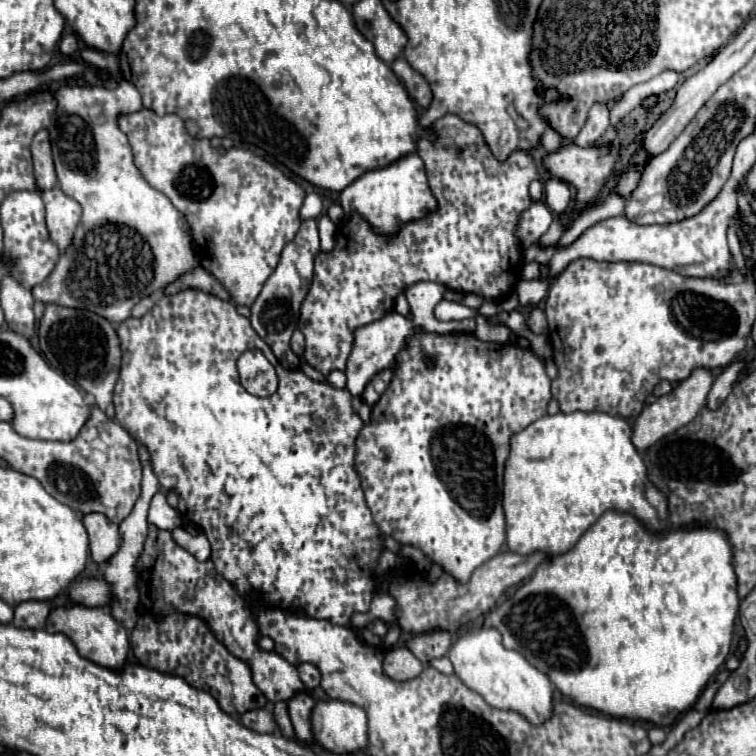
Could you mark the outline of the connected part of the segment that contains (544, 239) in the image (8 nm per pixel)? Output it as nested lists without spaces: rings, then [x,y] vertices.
[[[556,219],[556,221],[550,225],[550,229],[540,237],[540,245],[552,245],[552,243],[556,243],[562,235],[564,235],[562,219]]]

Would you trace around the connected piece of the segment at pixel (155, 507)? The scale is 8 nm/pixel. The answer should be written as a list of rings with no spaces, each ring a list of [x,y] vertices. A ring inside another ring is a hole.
[[[156,493],[150,501],[148,509],[148,523],[162,529],[162,531],[172,531],[174,527],[180,527],[182,517],[176,509],[172,509],[166,501],[164,493]]]

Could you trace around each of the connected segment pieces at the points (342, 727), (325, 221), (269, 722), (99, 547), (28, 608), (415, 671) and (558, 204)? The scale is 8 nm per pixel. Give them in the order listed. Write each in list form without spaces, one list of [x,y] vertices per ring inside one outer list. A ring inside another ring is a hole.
[[[318,701],[312,709],[314,739],[332,753],[358,753],[368,747],[368,717],[362,707],[344,701]]]
[[[328,215],[318,217],[318,231],[320,231],[320,245],[322,251],[330,251],[334,247],[334,223],[328,219]]]
[[[270,707],[254,709],[254,713],[244,713],[242,715],[242,725],[258,731],[258,733],[276,733],[278,725],[274,721],[274,713]]]
[[[102,513],[84,515],[84,527],[90,537],[90,555],[98,565],[104,565],[120,549],[120,531],[108,517]]]
[[[26,601],[20,603],[14,609],[14,627],[28,627],[28,629],[44,629],[46,627],[46,619],[50,615],[50,607],[48,603],[42,601]]]
[[[396,647],[392,651],[386,651],[384,671],[394,681],[408,681],[408,679],[418,677],[424,671],[424,665],[410,649]]]
[[[548,178],[544,184],[546,203],[557,215],[564,214],[570,203],[570,191],[565,182]]]

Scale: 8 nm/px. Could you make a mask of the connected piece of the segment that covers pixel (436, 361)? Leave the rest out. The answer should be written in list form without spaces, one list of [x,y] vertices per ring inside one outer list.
[[[418,333],[408,341],[408,347],[398,355],[398,367],[394,369],[394,379],[380,401],[372,407],[372,423],[364,425],[356,441],[356,469],[362,479],[362,489],[366,495],[366,503],[372,511],[372,517],[384,535],[394,537],[398,543],[412,545],[420,549],[432,563],[438,563],[448,575],[452,575],[458,583],[466,583],[474,569],[494,557],[506,541],[504,533],[504,511],[502,511],[502,473],[504,461],[510,453],[510,435],[524,429],[538,417],[546,415],[550,395],[550,377],[546,375],[544,363],[530,351],[518,345],[498,345],[484,343],[470,333],[460,335],[434,335],[434,333]]]

